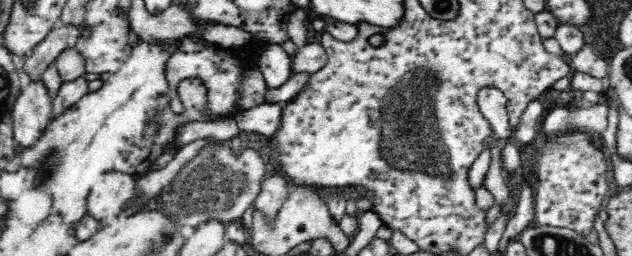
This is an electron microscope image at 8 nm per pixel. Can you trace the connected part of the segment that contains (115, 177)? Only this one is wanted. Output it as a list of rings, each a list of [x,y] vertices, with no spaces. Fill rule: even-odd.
[[[118,171],[103,173],[87,197],[87,214],[108,224],[125,214],[124,203],[134,195],[136,175]]]

